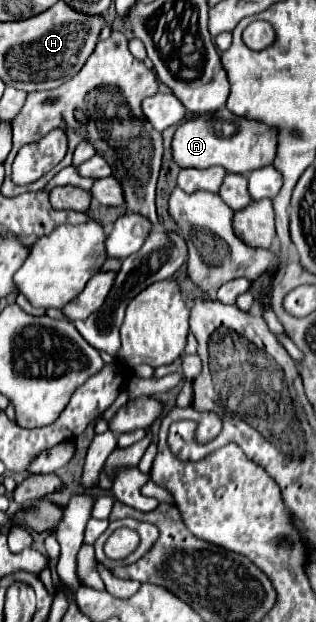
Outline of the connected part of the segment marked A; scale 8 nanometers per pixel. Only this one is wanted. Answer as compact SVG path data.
M225 107L217 111L217 123L215 113L199 115L193 121L183 123L173 137L173 159L181 167L213 167L221 165L229 173L241 173L247 175L249 171L257 171L259 167L267 167L275 161L275 147L277 147L279 131L273 127L267 127L265 123L255 123L253 119L243 119L227 111Z

